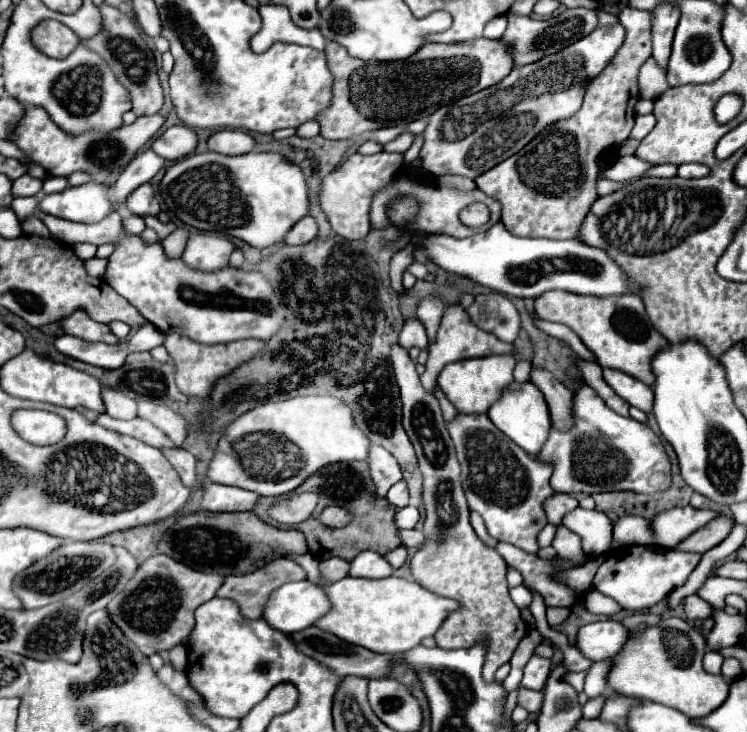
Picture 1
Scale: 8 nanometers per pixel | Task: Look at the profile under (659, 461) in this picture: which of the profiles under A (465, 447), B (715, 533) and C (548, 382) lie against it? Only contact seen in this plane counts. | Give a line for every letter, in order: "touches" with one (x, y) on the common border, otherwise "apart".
A: touches (551, 472)
B: apart
C: touches (571, 416)

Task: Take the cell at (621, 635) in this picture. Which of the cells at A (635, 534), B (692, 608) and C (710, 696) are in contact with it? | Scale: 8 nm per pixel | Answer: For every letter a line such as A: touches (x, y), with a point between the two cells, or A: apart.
A: apart
B: apart
C: touches (624, 645)

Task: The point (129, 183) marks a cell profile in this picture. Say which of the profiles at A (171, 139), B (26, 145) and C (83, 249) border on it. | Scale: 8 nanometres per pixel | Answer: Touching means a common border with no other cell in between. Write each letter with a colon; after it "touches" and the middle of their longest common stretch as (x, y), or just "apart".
A: touches (157, 153)
B: touches (131, 159)
C: apart

